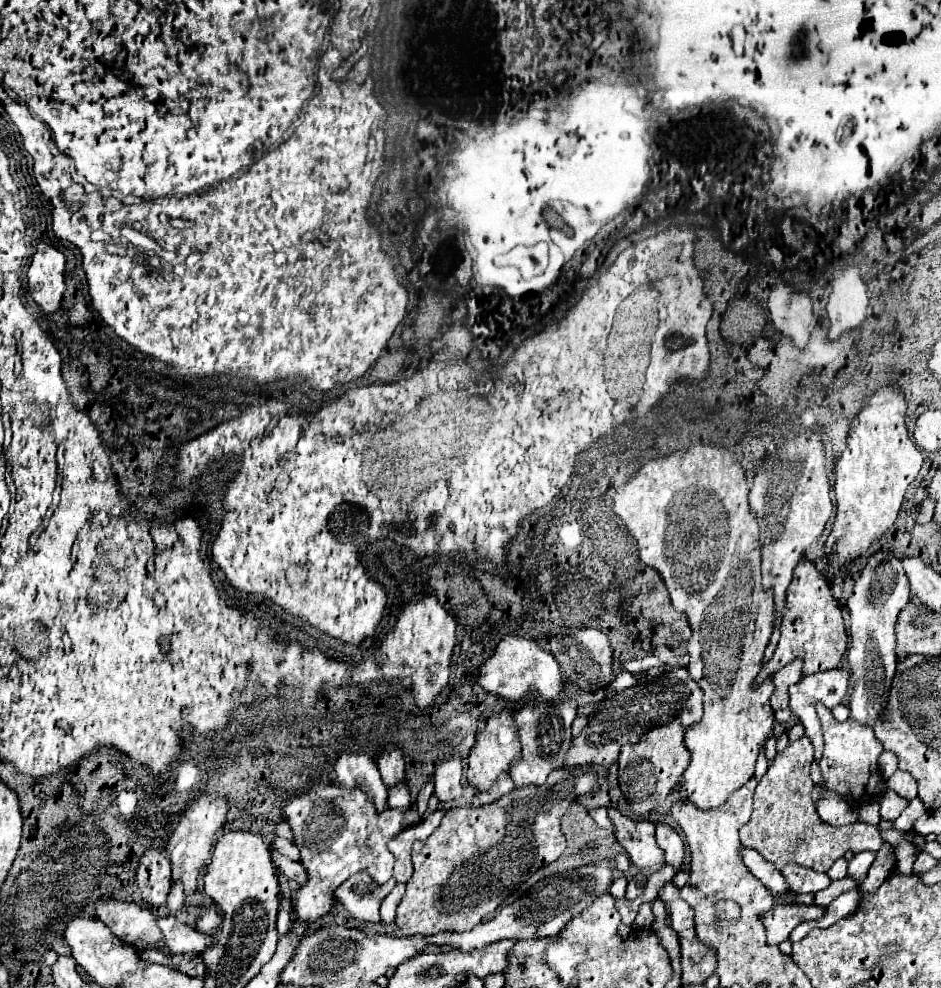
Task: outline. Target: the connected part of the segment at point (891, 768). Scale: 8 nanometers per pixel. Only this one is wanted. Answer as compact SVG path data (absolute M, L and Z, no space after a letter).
M884 750L884 752L880 754L880 758L878 758L878 770L880 770L882 778L888 780L888 778L898 770L898 758L896 758L896 754Z

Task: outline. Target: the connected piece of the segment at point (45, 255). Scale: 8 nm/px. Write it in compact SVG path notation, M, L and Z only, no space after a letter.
M40 242L28 268L28 288L44 312L56 312L62 302L66 258L60 250Z

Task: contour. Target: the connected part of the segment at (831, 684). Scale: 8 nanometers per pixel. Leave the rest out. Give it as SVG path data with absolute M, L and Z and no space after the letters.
M836 668L836 670L808 674L788 690L790 708L798 716L798 720L804 724L806 736L810 740L814 738L816 742L822 742L820 720L816 716L816 704L822 702L832 708L844 702L850 688L852 688L850 674L844 668Z

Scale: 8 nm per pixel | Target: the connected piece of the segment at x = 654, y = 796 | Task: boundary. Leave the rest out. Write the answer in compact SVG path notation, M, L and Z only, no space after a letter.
M672 720L664 726L654 726L648 732L644 732L636 744L626 742L620 752L620 790L624 798L632 804L634 814L644 816L650 814L658 804L666 800L666 796L672 792L672 788L678 784L680 776L690 764L690 752L684 746L684 732L680 720Z

